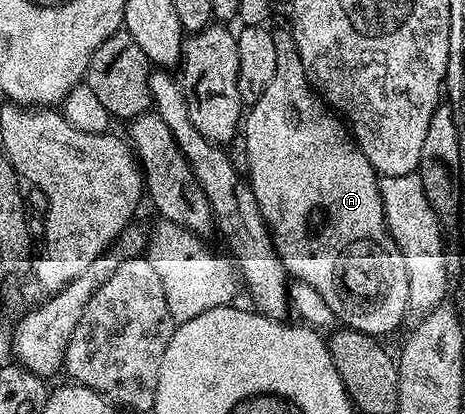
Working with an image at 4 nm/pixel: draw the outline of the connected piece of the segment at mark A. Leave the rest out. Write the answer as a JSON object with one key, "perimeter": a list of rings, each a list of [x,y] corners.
{"perimeter":[[[292,22],[272,24],[271,41],[275,41],[275,77],[271,77],[271,85],[263,89],[263,97],[255,101],[248,108],[243,119],[243,133],[247,137],[247,157],[249,158],[249,169],[247,182],[253,188],[255,201],[259,201],[259,213],[263,213],[263,221],[269,226],[269,236],[273,238],[273,249],[283,261],[286,271],[296,282],[311,285],[323,301],[327,301],[327,309],[331,309],[334,320],[345,322],[344,326],[351,331],[362,331],[365,335],[374,337],[385,337],[389,335],[405,319],[405,314],[410,314],[409,305],[409,274],[407,273],[407,261],[403,261],[403,253],[399,245],[389,236],[389,227],[385,224],[383,213],[383,201],[381,200],[381,184],[379,176],[367,161],[367,157],[361,148],[357,146],[348,126],[330,108],[315,88],[310,85],[309,78],[305,75],[303,61],[299,57],[299,49],[295,45]]]}

